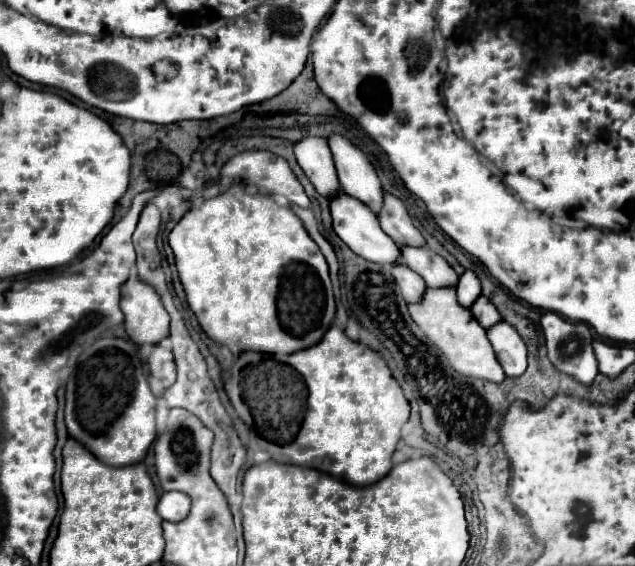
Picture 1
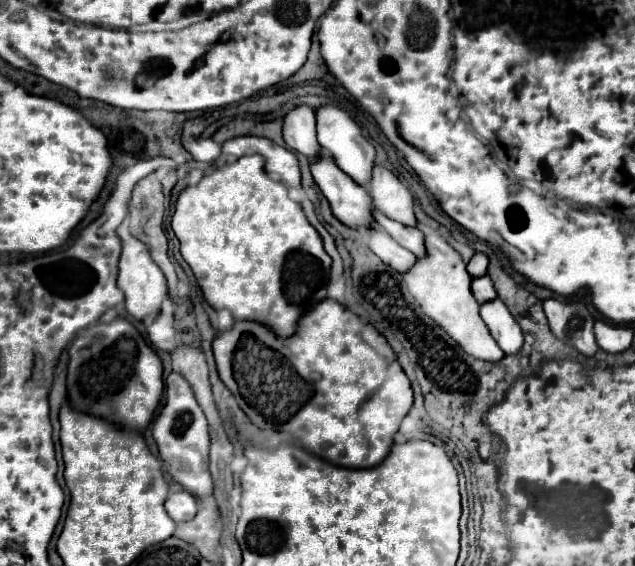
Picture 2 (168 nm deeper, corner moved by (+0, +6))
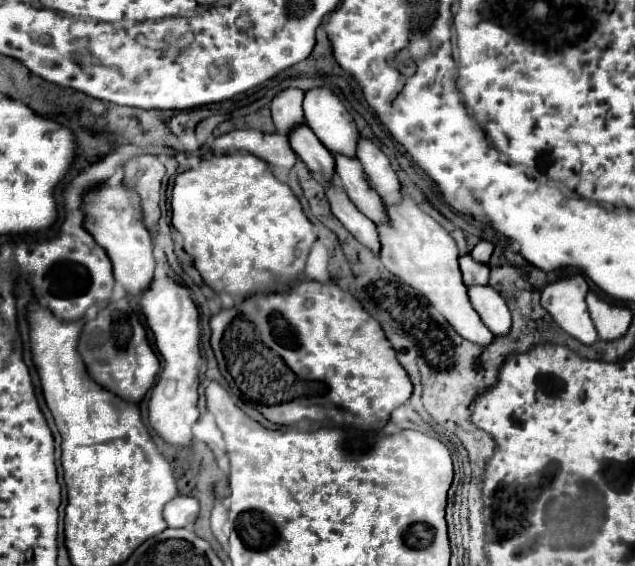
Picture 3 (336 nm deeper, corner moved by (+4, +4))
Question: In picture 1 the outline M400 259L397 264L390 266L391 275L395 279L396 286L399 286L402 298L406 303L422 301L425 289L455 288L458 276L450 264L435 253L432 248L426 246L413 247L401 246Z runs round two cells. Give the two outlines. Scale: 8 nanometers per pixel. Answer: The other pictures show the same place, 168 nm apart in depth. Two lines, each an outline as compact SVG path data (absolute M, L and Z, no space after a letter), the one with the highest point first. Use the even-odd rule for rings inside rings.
M426 245L421 247L401 246L400 249L399 261L419 274L428 288L456 287L458 276L455 270L432 248Z
M399 260L390 268L391 275L395 279L396 286L399 286L404 301L406 303L422 301L423 293L428 288L423 278Z

